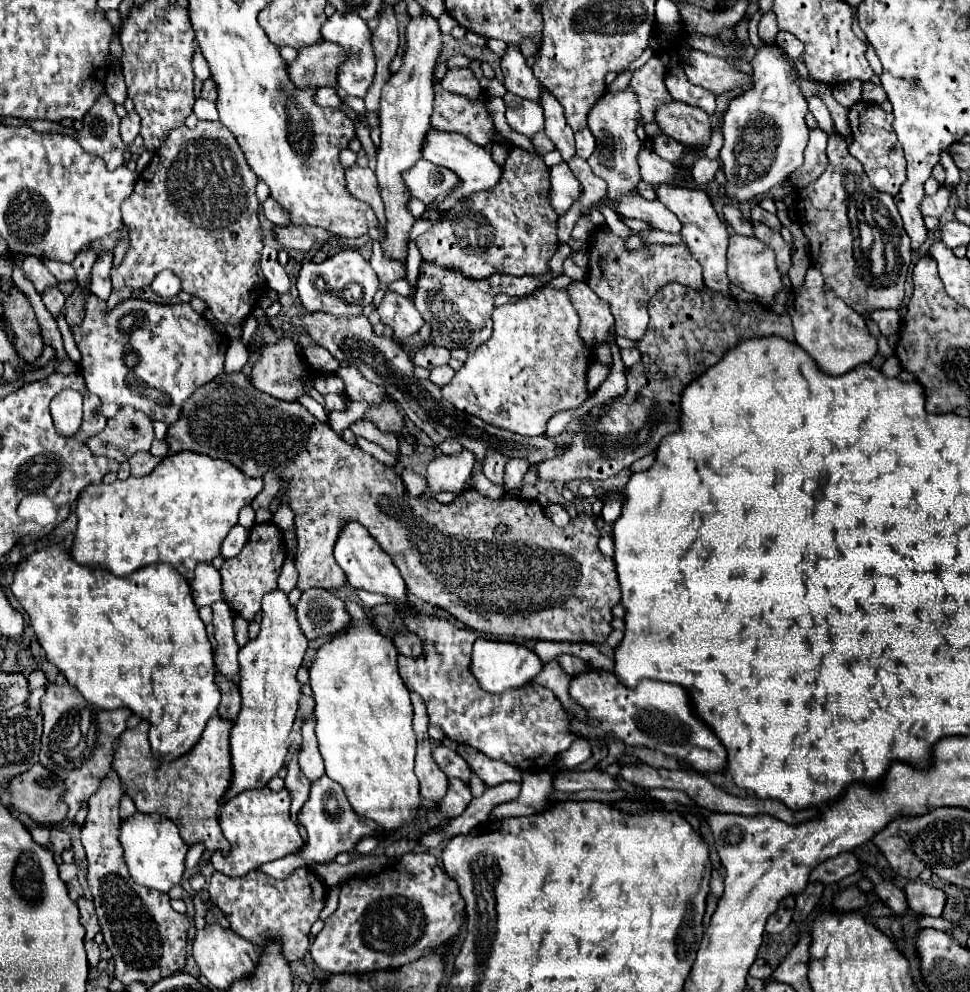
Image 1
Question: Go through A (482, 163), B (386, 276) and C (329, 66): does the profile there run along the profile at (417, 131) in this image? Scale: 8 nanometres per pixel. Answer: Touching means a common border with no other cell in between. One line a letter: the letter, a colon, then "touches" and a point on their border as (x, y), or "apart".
A: touches (424, 142)
B: touches (390, 256)
C: apart

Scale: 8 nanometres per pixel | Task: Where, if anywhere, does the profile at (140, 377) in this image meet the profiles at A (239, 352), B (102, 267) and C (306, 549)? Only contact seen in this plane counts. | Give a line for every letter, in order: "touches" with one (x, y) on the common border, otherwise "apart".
A: touches (225, 356)
B: touches (98, 297)
C: touches (192, 394)

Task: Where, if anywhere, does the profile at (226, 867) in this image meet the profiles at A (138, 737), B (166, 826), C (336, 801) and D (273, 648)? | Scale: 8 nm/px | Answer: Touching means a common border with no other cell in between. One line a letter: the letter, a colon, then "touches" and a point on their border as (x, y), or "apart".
A: touches (224, 838)
B: apart
C: touches (282, 857)
D: touches (242, 792)

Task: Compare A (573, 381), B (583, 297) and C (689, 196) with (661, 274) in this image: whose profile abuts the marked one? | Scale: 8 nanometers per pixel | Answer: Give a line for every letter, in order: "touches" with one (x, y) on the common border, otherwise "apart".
A: apart
B: touches (603, 299)
C: touches (697, 261)

